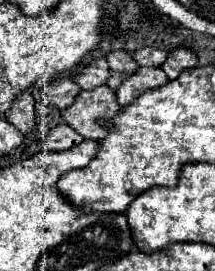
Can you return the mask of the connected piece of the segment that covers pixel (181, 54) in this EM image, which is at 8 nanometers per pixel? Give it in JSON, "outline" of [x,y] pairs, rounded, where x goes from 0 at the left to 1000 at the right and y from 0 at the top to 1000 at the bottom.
{"outline":[[[823,177],[777,207],[777,221],[749,251],[786,295],[814,295],[851,258],[907,251],[907,244],[916,244],[916,207],[870,177]]]}

